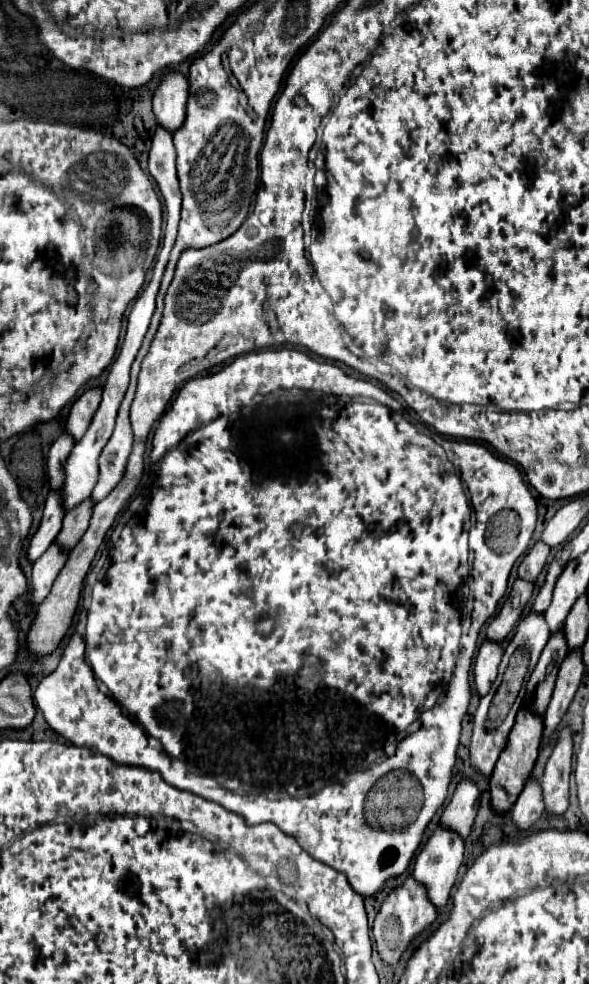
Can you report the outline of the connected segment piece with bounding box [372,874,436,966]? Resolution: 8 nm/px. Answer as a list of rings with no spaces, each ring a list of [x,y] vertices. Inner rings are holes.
[[[412,874],[406,876],[402,880],[402,884],[392,888],[392,892],[384,898],[384,902],[380,904],[380,910],[376,914],[376,920],[374,920],[372,934],[374,934],[376,948],[382,956],[382,960],[394,966],[400,960],[408,942],[422,930],[426,930],[434,920],[436,920],[436,906],[432,904],[426,886],[422,882],[418,882]]]

